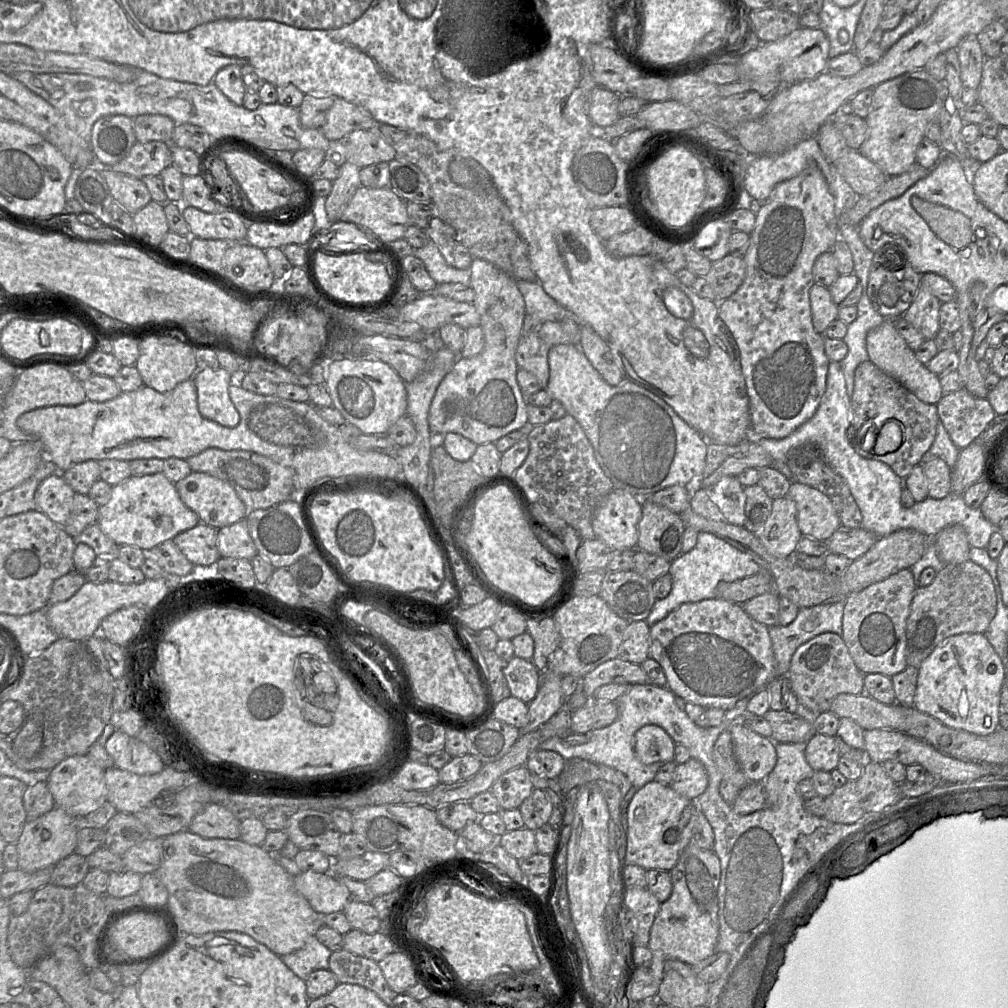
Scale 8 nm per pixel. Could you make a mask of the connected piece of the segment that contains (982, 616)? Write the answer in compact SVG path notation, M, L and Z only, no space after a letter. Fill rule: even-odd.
M972 560L945 565L933 582L917 587L906 624L906 661L919 668L932 651L948 637L962 633L984 633L996 615L997 598L989 573Z

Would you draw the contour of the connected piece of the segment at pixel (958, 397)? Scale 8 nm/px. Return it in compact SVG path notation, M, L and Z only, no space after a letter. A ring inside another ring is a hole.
M965 388L943 395L936 406L939 420L959 449L970 445L996 416L987 398L973 396Z

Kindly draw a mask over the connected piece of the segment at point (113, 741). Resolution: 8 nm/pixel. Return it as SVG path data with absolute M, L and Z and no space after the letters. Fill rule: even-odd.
M115 730L105 748L117 768L139 775L156 774L165 768L161 757L151 747L120 730Z

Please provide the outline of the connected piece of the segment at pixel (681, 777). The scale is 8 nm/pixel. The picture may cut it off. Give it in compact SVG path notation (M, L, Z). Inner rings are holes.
M691 758L684 764L677 764L669 786L678 794L691 799L697 798L706 790L708 775L704 766Z

